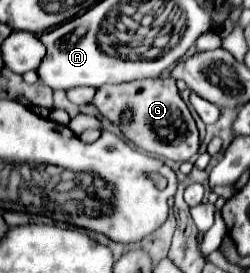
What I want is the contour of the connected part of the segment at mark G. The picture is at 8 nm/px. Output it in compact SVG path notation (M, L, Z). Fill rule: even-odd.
M168 76L136 80L136 82L118 84L118 86L110 86L110 84L102 86L98 88L92 104L98 108L100 116L106 118L108 122L116 122L124 106L130 106L132 122L124 126L124 136L130 142L134 142L138 148L146 150L148 154L164 156L176 162L186 162L200 148L200 136L198 136L196 122L176 88L176 80Z

